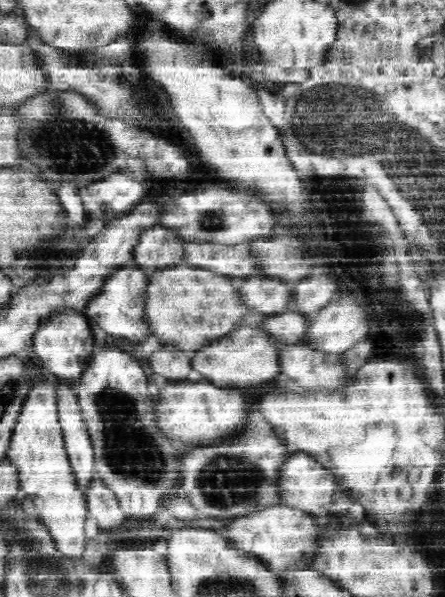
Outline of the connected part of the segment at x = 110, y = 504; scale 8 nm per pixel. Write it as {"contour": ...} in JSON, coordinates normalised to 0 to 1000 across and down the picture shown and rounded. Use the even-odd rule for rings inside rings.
{"contour":[[[220,799],[209,806],[202,819],[196,822],[202,863],[220,869],[225,886],[234,889],[270,889],[274,879],[288,873],[283,863],[274,859],[261,829],[247,822]]]}

